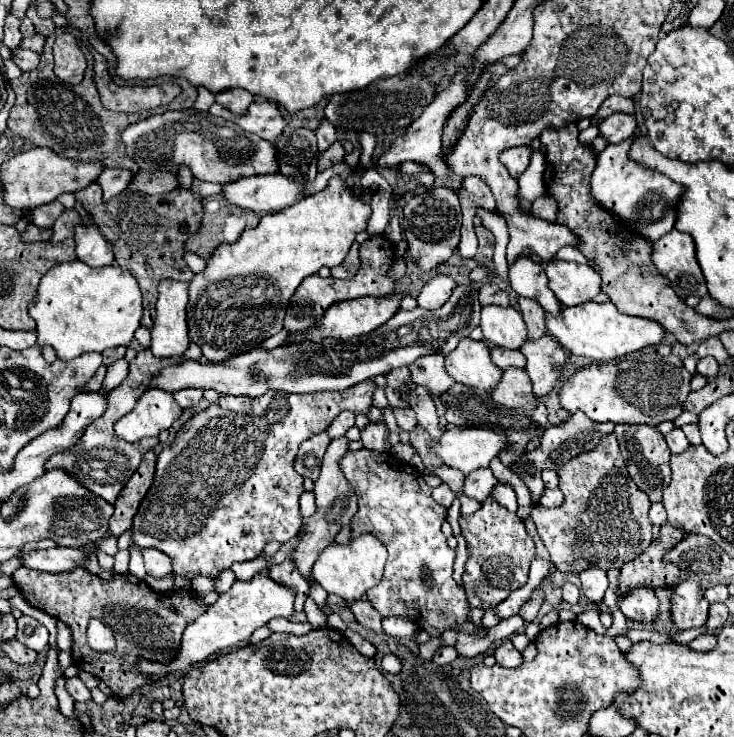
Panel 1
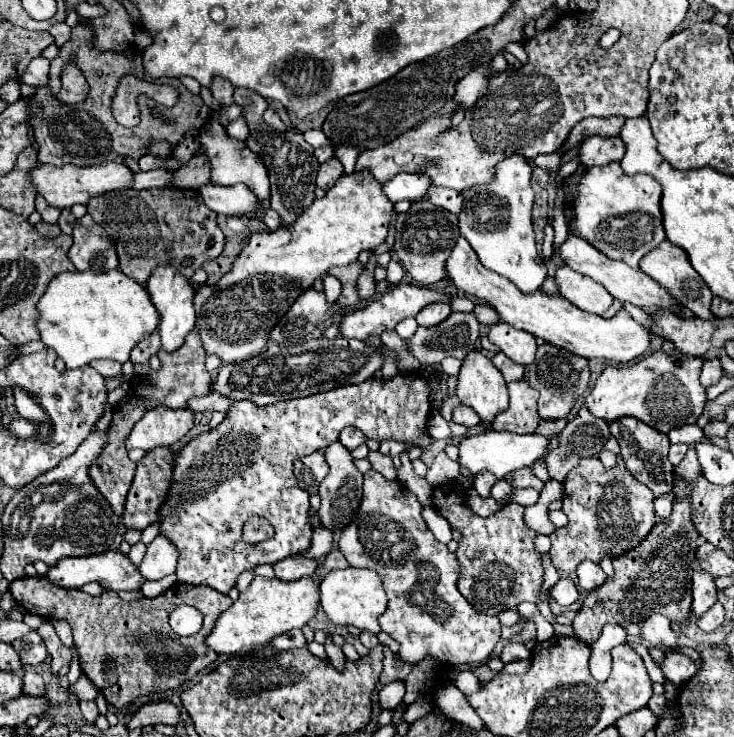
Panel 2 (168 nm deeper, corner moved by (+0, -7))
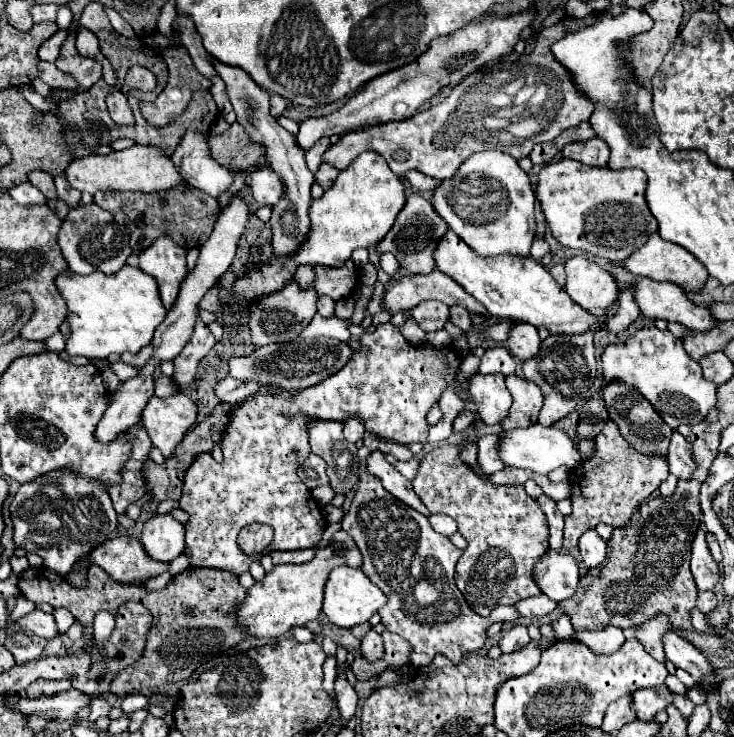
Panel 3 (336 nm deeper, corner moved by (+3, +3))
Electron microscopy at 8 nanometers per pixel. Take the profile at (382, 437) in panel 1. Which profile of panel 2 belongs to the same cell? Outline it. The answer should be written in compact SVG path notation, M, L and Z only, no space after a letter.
M369 452L367 460L371 462L371 468L373 468L375 472L383 474L387 480L395 480L395 478L397 478L397 472L395 472L395 466L393 466L391 456L381 454L381 452Z

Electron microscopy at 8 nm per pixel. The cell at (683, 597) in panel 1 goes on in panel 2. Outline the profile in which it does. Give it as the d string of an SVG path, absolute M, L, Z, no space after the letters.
M695 570L693 574L693 602L691 602L691 614L701 618L713 604L717 602L717 590L715 582L709 574L703 570Z

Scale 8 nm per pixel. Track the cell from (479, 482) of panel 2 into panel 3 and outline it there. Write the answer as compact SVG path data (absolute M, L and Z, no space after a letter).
M498 434L482 436L478 440L478 464L486 474L494 474L504 468L504 462L498 456L498 444L500 444Z

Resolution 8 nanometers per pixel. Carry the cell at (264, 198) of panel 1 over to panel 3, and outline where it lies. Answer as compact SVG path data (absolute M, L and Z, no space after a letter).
M186 130L182 142L172 154L172 160L184 182L208 192L214 198L232 184L232 174L212 160L208 136L202 132Z

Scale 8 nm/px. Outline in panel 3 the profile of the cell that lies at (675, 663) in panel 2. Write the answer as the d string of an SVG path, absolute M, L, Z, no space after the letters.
M658 614L658 616L646 620L644 624L636 626L636 638L638 638L638 642L644 646L644 650L650 656L654 656L656 660L664 662L666 660L666 654L664 654L662 638L670 630L672 630L672 624L670 624L668 616L666 614Z

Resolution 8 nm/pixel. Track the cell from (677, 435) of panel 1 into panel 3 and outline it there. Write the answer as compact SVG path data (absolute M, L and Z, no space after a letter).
M674 432L668 448L668 464L670 472L682 480L690 480L696 472L696 462L692 458L692 444L680 434Z

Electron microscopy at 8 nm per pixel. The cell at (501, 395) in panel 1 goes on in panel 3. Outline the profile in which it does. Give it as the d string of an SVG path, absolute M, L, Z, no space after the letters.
M516 374L506 378L506 388L514 396L514 404L510 408L510 414L502 420L502 428L516 430L516 428L528 428L536 424L538 412L542 408L540 388L534 382Z

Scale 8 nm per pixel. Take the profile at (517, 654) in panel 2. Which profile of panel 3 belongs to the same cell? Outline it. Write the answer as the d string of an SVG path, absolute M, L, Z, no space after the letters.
M518 624L518 626L512 626L512 628L508 628L508 630L502 632L502 636L500 636L500 640L498 640L498 646L500 646L500 650L502 650L504 654L508 654L508 652L520 650L520 648L522 648L524 644L528 644L528 642L530 642L530 636L528 636L526 626Z

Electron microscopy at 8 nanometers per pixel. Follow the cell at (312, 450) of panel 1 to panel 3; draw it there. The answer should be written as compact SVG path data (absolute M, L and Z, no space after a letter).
M310 454L308 460L298 468L298 476L300 480L308 486L308 488L316 488L322 484L328 484L328 476L326 476L326 464L320 456Z

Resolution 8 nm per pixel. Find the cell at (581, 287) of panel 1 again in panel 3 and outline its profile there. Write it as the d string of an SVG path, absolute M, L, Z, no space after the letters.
M574 256L564 266L568 276L564 290L584 310L608 308L616 300L616 280L608 270L600 268L600 264Z

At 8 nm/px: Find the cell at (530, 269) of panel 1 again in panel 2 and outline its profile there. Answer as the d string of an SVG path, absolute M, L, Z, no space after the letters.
M511 154L497 166L495 182L489 192L463 192L465 202L459 214L459 232L469 240L481 264L507 280L511 280L523 294L533 294L547 278L547 268L539 262L535 248L535 234L531 228L533 188L531 164L521 154Z

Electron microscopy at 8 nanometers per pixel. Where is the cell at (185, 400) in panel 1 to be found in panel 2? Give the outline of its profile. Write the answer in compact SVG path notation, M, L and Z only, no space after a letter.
M209 392L205 396L197 396L197 398L191 398L185 406L185 410L191 410L193 414L197 412L213 412L213 410L219 410L219 412L227 412L231 404L231 398L223 398L221 394L215 394L215 392Z

